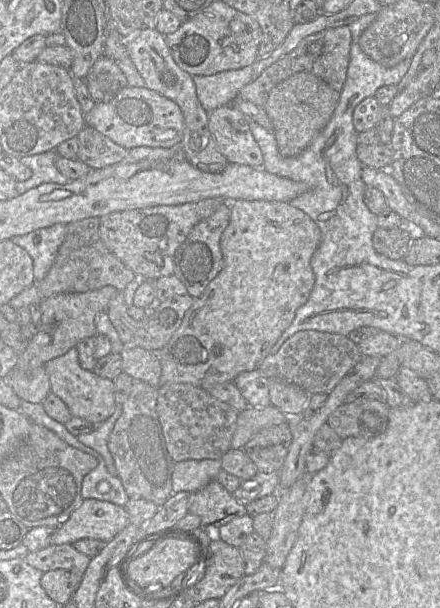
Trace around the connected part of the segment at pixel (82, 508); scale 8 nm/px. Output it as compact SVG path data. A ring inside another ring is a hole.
M83 499L68 520L56 529L51 544L73 544L84 538L108 543L128 524L129 516L125 506L97 499Z

